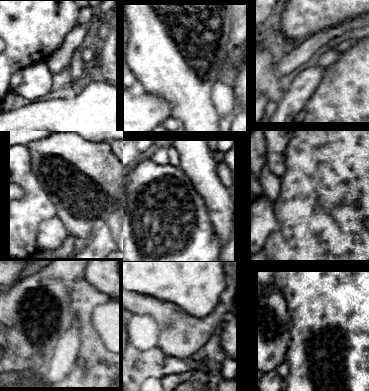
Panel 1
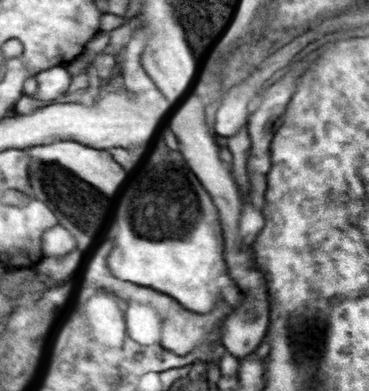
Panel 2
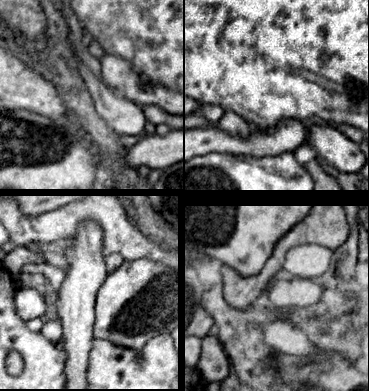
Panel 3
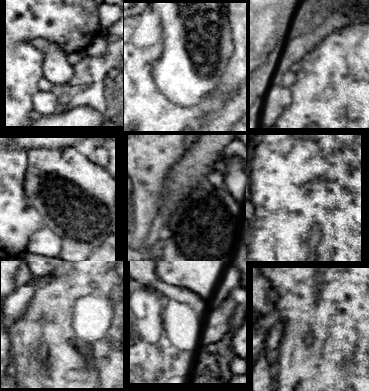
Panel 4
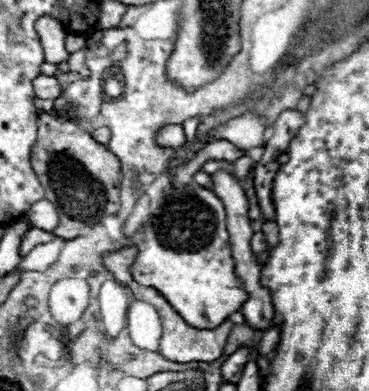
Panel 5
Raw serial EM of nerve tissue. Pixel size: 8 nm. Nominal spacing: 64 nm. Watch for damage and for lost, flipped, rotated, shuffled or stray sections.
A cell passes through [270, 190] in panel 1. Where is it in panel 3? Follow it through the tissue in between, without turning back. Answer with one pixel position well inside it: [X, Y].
[213, 112]

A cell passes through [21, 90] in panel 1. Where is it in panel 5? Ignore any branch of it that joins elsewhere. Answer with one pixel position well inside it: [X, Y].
[53, 36]

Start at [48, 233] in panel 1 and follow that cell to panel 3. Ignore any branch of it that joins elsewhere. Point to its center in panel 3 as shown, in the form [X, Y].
[189, 350]

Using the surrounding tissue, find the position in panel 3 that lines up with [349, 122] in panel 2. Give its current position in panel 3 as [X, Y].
[153, 5]

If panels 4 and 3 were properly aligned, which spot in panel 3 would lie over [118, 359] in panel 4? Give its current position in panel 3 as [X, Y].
[324, 321]

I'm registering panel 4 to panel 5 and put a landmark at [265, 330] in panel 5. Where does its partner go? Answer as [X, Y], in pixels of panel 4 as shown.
[273, 321]

